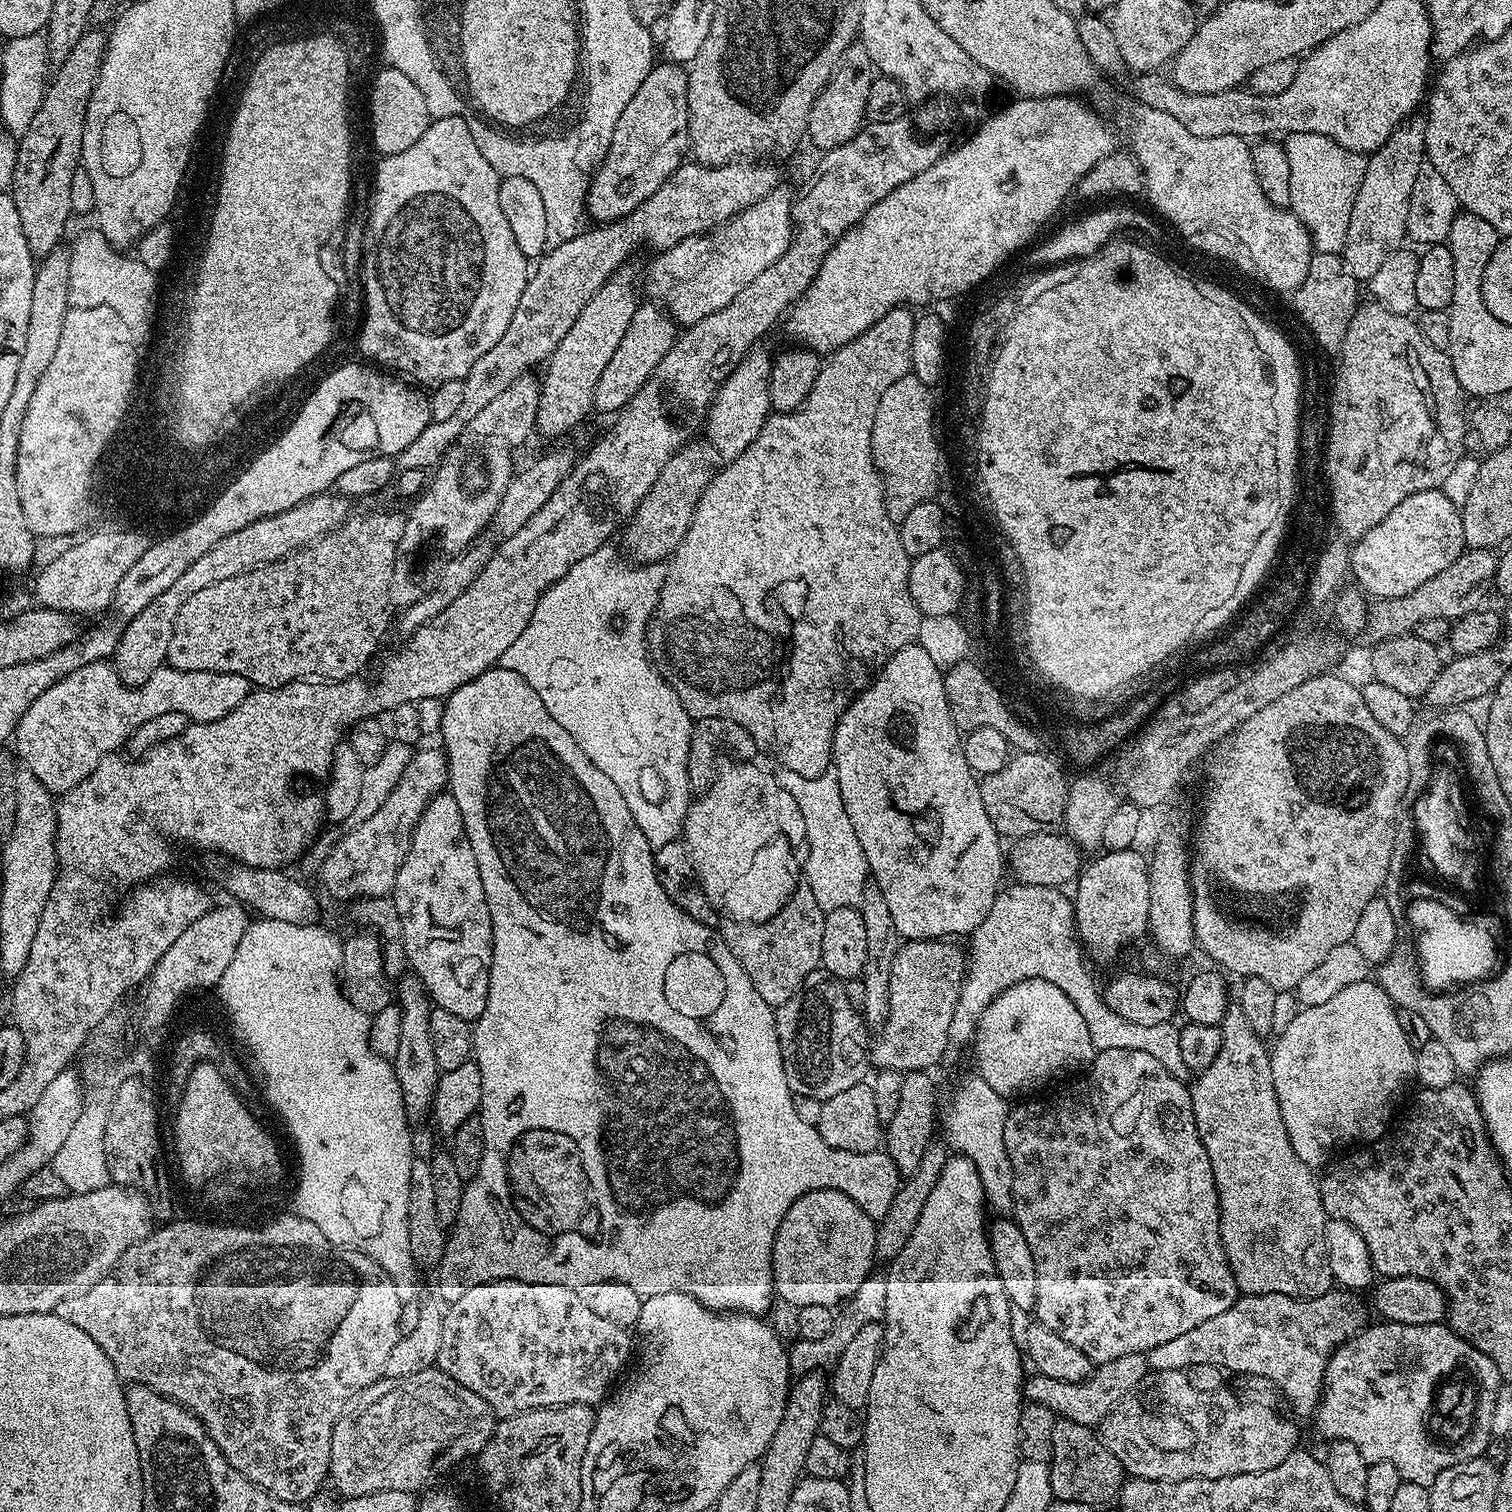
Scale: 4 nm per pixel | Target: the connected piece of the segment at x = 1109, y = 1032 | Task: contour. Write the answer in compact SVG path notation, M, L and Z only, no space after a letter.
M1012 882L1012 885L1001 887L1000 891L996 893L994 898L994 906L990 906L990 914L986 914L984 919L977 928L970 934L970 941L972 940L972 952L970 948L970 955L966 960L966 971L964 974L964 985L960 991L960 997L958 998L958 1006L954 1010L954 1022L950 1022L950 1034L948 1035L948 1042L951 1047L949 1047L946 1056L950 1061L956 1060L960 1056L960 1052L956 1048L964 1048L973 1043L976 1034L976 1023L980 1020L980 1015L986 1010L986 1006L990 1006L990 1002L994 1002L994 998L998 994L1002 994L1010 986L1017 984L1022 980L1029 980L1030 978L1042 978L1046 982L1054 982L1054 986L1058 986L1058 990L1062 990L1066 994L1066 998L1070 998L1070 1002L1074 1002L1074 1006L1078 1006L1078 1014L1082 1014L1082 1018L1086 1018L1086 1030L1090 1030L1090 1038L1094 1042L1094 1046L1101 1052L1106 1050L1143 1050L1146 1054L1151 1054L1154 1058L1158 1058L1160 1062L1168 1071L1179 1075L1181 1073L1181 1062L1179 1060L1178 1051L1181 1049L1179 1042L1180 1031L1179 1027L1175 1027L1175 1023L1169 1022L1166 1024L1159 1024L1158 1026L1138 1026L1138 1022L1128 1022L1126 1018L1122 1018L1122 1014L1114 1014L1114 1010L1110 1010L1110 1006L1106 1006L1104 997L1102 995L1101 985L1098 983L1096 985L1096 980L1094 977L1088 973L1088 968L1084 965L1086 963L1085 953L1082 951L1082 945L1076 935L1076 930L1074 927L1074 904L1071 899L1068 900L1064 897L1065 893L1059 888L1051 888L1050 886L1030 886L1029 884L1022 884L1019 882Z

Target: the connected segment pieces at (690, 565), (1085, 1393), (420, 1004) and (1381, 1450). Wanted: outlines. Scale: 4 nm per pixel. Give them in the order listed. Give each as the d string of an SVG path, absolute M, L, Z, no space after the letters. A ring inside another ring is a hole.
M905 306L890 310L890 314L886 314L882 318L878 318L878 322L874 322L874 326L870 326L870 330L866 330L862 334L858 334L858 338L854 338L850 342L846 342L846 346L842 346L839 350L831 353L827 359L821 363L818 378L814 378L814 386L810 386L810 394L806 398L806 402L802 402L800 408L795 408L793 412L778 412L769 415L768 421L762 426L762 430L758 430L758 438L754 438L754 442L750 442L750 446L746 446L746 450L742 450L742 454L738 454L738 458L727 461L723 465L724 469L717 471L713 475L711 482L706 486L706 490L702 494L702 498L698 502L698 506L694 510L694 518L690 522L690 528L686 530L686 538L682 538L682 542L678 546L678 550L670 558L664 574L664 585L662 586L662 594L660 601L656 607L656 613L652 616L652 622L648 626L648 655L652 657L652 666L658 670L658 674L666 681L674 690L674 694L678 694L678 698L682 702L682 706L687 710L688 715L693 721L705 720L706 718L718 718L719 720L729 720L738 726L742 726L742 730L746 730L746 734L750 734L750 738L754 738L757 749L761 753L769 752L774 759L781 765L781 769L793 772L794 774L802 774L806 778L814 778L822 776L829 771L832 764L832 747L834 746L834 734L838 722L842 718L844 709L850 703L850 697L855 698L860 693L865 692L869 684L872 683L874 677L883 672L886 662L894 654L898 654L898 650L902 650L907 644L916 643L916 635L920 629L921 614L918 606L914 602L914 598L910 598L910 586L908 579L910 578L910 566L912 560L906 554L906 550L902 550L902 538L897 521L890 518L890 514L886 510L886 502L884 501L884 482L880 479L880 473L876 470L876 463L872 460L872 447L870 440L872 431L874 430L874 414L878 410L878 402L882 398L882 394L886 394L886 390L890 390L890 386L894 386L894 382L898 382L898 378L909 375L912 371L912 343L914 342L914 326L916 325L916 316L911 307Z
M1145 1353L1125 1354L1122 1358L1114 1358L1114 1362L1093 1367L1092 1374L1082 1382L1058 1382L1058 1378L1029 1375L1025 1379L1022 1396L1025 1401L1046 1406L1059 1419L1098 1426L1121 1402L1135 1393L1132 1391L1143 1382L1144 1375L1149 1375L1149 1372Z
M406 974L398 982L398 1003L402 1014L402 1028L399 1031L398 1054L391 1061L391 1066L402 1090L404 1113L409 1121L416 1122L431 1113L434 1090L440 1081L441 1071L434 1058L434 1042L430 1042L430 1014L433 1005L424 990L424 984L414 974Z
M1376 1322L1373 1328L1365 1327L1363 1330L1357 1331L1355 1335L1344 1341L1331 1356L1328 1357L1328 1363L1323 1365L1324 1372L1324 1397L1320 1400L1320 1405L1316 1408L1316 1428L1325 1436L1325 1441L1345 1440L1346 1442L1354 1442L1354 1446L1358 1446L1358 1454L1362 1454L1362 1458L1366 1458L1369 1464L1374 1462L1390 1462L1398 1469L1401 1481L1417 1483L1426 1489L1431 1488L1434 1478L1438 1478L1438 1474L1442 1474L1442 1470L1446 1470L1450 1466L1458 1466L1457 1460L1450 1462L1452 1458L1448 1458L1448 1454L1442 1454L1436 1450L1436 1432L1438 1434L1456 1434L1456 1420L1460 1420L1458 1416L1458 1408L1464 1406L1456 1406L1458 1400L1464 1400L1462 1396L1468 1396L1466 1392L1460 1394L1460 1366L1458 1360L1462 1358L1472 1358L1472 1366L1476 1368L1476 1372L1480 1374L1480 1378L1486 1384L1494 1384L1494 1382L1502 1382L1498 1374L1498 1366L1494 1366L1494 1362L1490 1362L1490 1358L1486 1358L1486 1354L1482 1354L1482 1350L1478 1350L1468 1340L1464 1340L1458 1333L1453 1332L1447 1323L1427 1324L1426 1326L1406 1326L1405 1324L1390 1324L1387 1322Z

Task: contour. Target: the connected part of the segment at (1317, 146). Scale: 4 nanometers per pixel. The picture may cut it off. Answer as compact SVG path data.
M1294 133L1283 141L1286 154L1290 158L1290 198L1291 211L1304 223L1304 228L1312 235L1312 247L1316 252L1343 253L1346 242L1346 226L1350 222L1350 210L1354 210L1354 198L1358 186L1362 186L1362 174L1368 161L1362 153L1344 149L1338 142L1314 133Z

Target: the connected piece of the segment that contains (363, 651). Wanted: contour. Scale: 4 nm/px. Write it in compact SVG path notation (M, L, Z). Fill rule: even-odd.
M368 512L365 516L353 515L344 521L336 531L331 532L329 536L323 536L321 540L317 540L315 544L309 544L306 548L287 556L285 560L279 560L273 564L263 564L261 568L251 568L249 572L238 574L234 578L222 578L222 582L214 582L214 586L206 586L206 590L198 590L198 594L194 594L194 598L186 598L186 602L178 610L178 618L174 622L174 630L170 638L170 646L168 647L167 667L177 668L178 670L186 670L187 672L225 672L226 674L242 674L242 678L249 680L256 688L277 688L283 684L289 684L291 680L303 680L305 678L323 678L325 681L347 680L350 676L363 673L364 667L368 664L368 659L375 654L380 648L380 639L388 632L388 608L390 609L390 588L392 586L392 575L394 574L394 562L396 561L396 551L398 550L398 542L402 538L402 530L404 529L404 516L396 512Z

